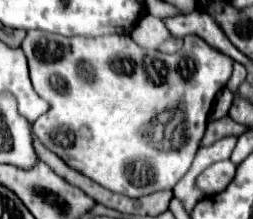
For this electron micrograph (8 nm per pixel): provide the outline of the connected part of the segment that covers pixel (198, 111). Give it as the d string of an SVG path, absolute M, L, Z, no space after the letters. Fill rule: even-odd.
M28 30L24 42L22 42L22 50L28 58L28 68L30 68L30 80L32 80L32 86L36 90L36 94L48 102L48 112L44 112L34 124L32 124L32 132L34 136L48 148L52 150L56 156L60 156L72 170L88 176L90 180L98 182L100 186L112 190L112 192L118 192L118 194L124 194L124 196L130 196L130 198L140 198L140 196L146 196L146 194L152 194L152 192L158 192L158 190L172 190L176 186L176 182L188 172L192 160L194 160L194 154L198 150L198 144L204 136L204 130L206 130L206 118L208 118L208 112L210 112L210 106L216 98L216 94L226 86L226 82L230 80L232 76L232 58L228 58L226 54L218 52L216 48L208 46L200 36L184 36L184 46L176 52L176 54L162 54L162 52L148 52L144 48L138 48L138 44L134 44L134 40L130 36L118 36L118 34L112 34L112 36L100 36L100 38L84 38L84 36L72 36L72 38L66 38L66 36L60 36L60 34L48 34L48 32L42 32L42 30ZM178 108L186 112L186 134L184 134L184 142L178 146L178 148L170 148L170 178L166 180L164 176L158 178L156 174L156 168L162 168L162 164L158 166L158 154L162 154L154 144L152 144L152 134L150 134L150 128L152 124L156 122L156 116L162 114L164 110L174 110Z

